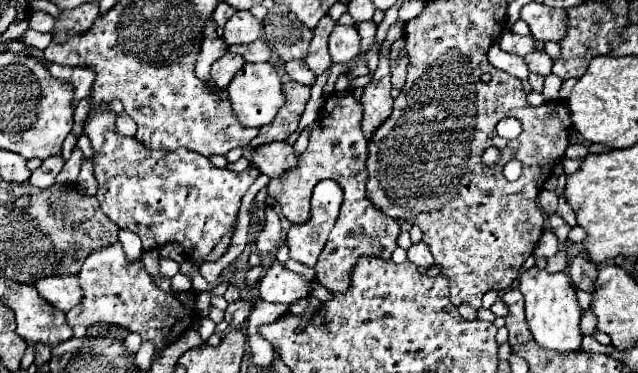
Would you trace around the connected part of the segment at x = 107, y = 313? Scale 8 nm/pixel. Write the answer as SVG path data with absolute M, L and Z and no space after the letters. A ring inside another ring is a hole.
M114 244L100 252L94 252L82 264L78 274L82 286L82 302L66 314L70 326L92 326L92 324L118 324L130 332L138 332L142 340L152 340L156 344L156 354L172 344L194 320L196 308L194 292L162 292L156 282L146 274L142 260L126 262L122 246Z

